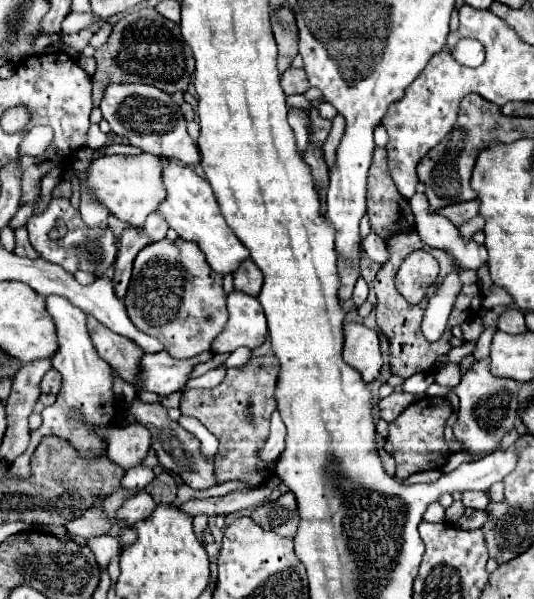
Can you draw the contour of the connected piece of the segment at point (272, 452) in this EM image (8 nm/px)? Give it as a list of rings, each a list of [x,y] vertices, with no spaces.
[[[275,409],[273,415],[271,415],[271,435],[269,435],[261,455],[263,455],[265,461],[273,461],[281,455],[283,449],[285,449],[285,425],[279,417],[279,411]]]

